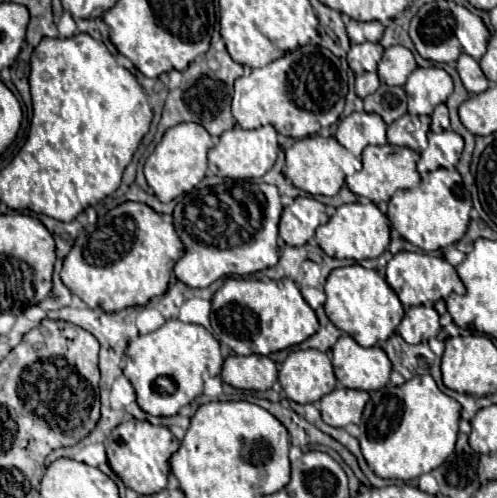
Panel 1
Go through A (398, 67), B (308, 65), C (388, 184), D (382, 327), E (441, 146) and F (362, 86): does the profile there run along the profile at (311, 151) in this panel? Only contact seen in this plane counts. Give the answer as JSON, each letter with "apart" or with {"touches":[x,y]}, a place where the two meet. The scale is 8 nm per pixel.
{"A":"apart","B":{"touches":[308,135]},"C":{"touches":[354,172]},"D":"apart","E":"apart","F":"apart"}

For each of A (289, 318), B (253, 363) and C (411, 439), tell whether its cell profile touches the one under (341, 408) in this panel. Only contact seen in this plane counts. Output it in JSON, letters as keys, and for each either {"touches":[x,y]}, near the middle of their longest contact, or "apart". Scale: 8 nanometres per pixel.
{"A":"apart","B":"apart","C":{"touches":[363,409]}}

